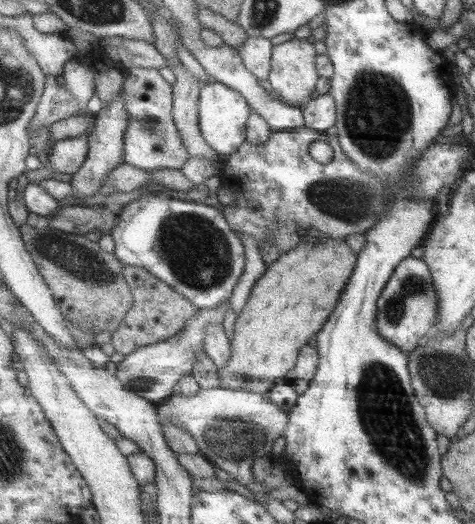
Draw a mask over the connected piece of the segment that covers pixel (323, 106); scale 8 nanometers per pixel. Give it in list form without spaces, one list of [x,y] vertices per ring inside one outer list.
[[[329,93],[310,98],[302,107],[303,123],[305,127],[324,132],[335,125],[336,111],[333,97]]]

